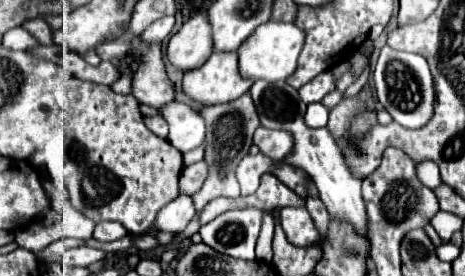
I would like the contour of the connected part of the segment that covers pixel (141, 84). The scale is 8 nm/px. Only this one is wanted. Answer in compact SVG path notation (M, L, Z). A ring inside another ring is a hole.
M138 38L132 42L132 54L142 50L142 58L138 66L134 68L134 96L152 106L152 108L164 108L170 102L176 102L176 92L174 86L164 70L164 60L160 46L150 46L146 48Z

